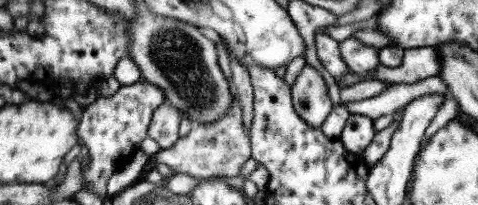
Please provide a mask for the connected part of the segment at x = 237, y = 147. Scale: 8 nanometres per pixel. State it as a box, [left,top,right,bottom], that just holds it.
[148,86,251,178]

